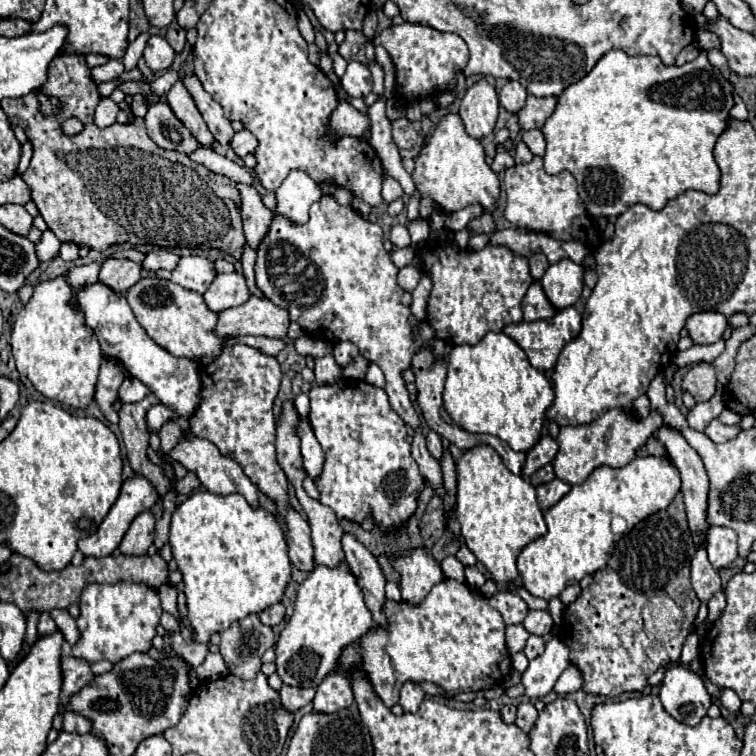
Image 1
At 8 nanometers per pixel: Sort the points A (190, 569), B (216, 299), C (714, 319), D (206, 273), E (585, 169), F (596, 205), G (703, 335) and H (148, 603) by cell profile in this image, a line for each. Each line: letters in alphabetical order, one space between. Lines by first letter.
A
B
C G
D
E F
H

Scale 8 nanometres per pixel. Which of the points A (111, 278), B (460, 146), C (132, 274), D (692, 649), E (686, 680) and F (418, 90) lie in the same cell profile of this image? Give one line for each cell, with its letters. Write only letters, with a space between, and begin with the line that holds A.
A C
B
D
E
F

